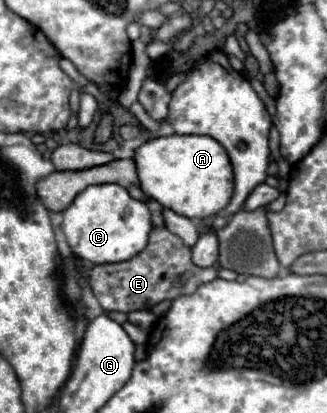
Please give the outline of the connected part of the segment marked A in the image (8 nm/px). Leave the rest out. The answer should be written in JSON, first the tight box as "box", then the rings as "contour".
{"box":[136,136,234,218],"contour":[[[162,136],[144,142],[136,152],[140,188],[164,208],[188,218],[214,216],[226,208],[234,192],[232,164],[224,148],[210,136]]]}

